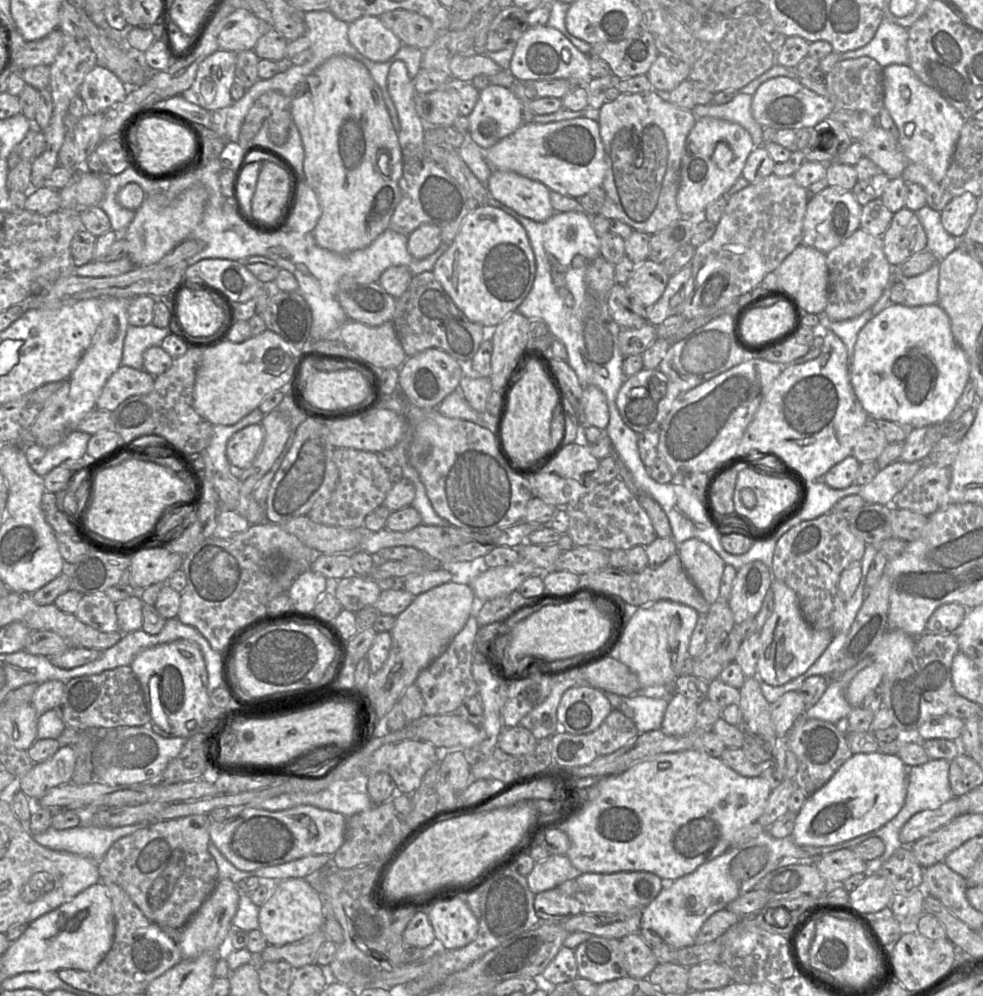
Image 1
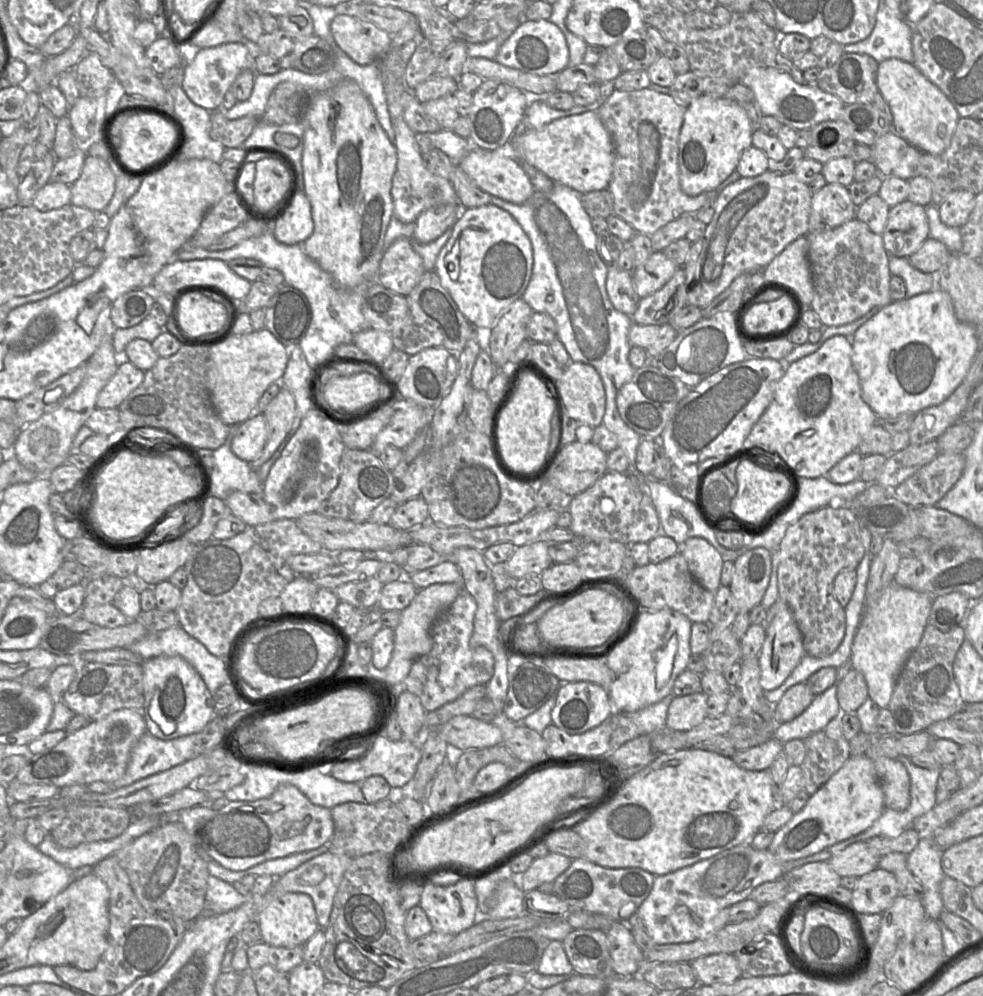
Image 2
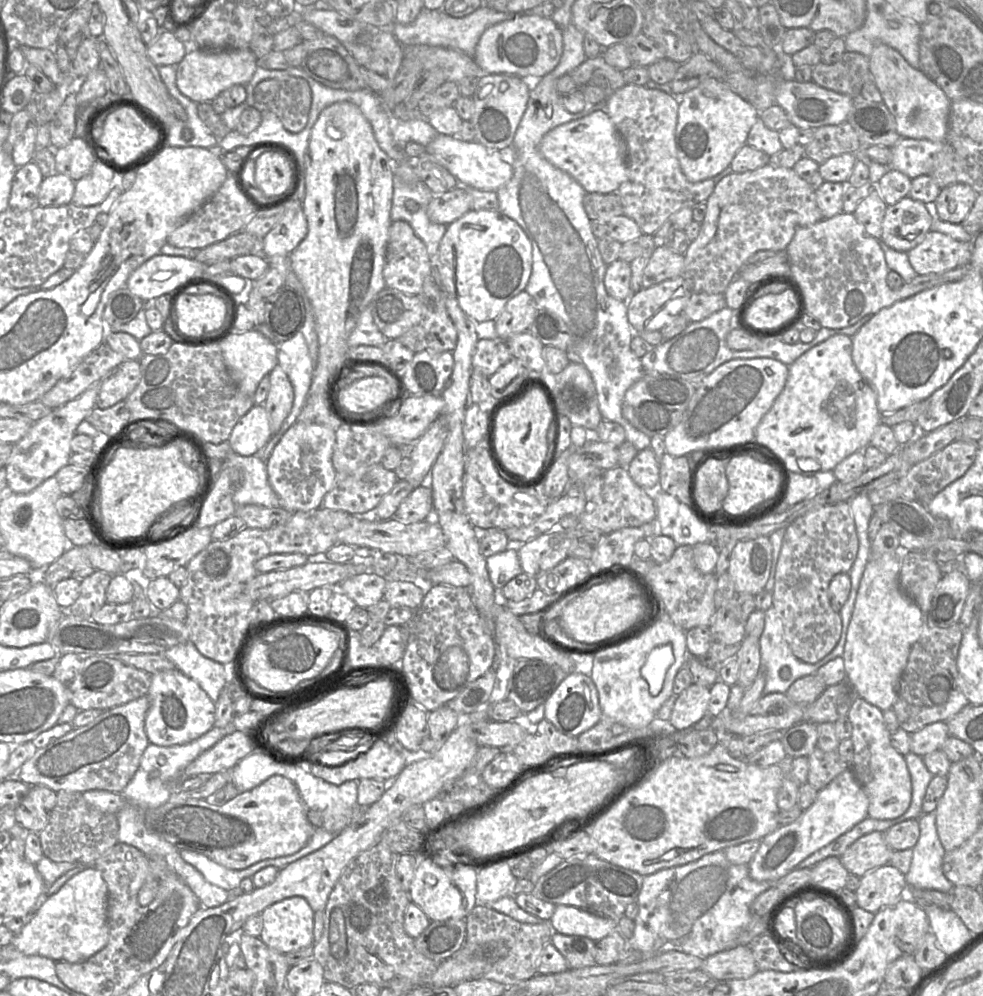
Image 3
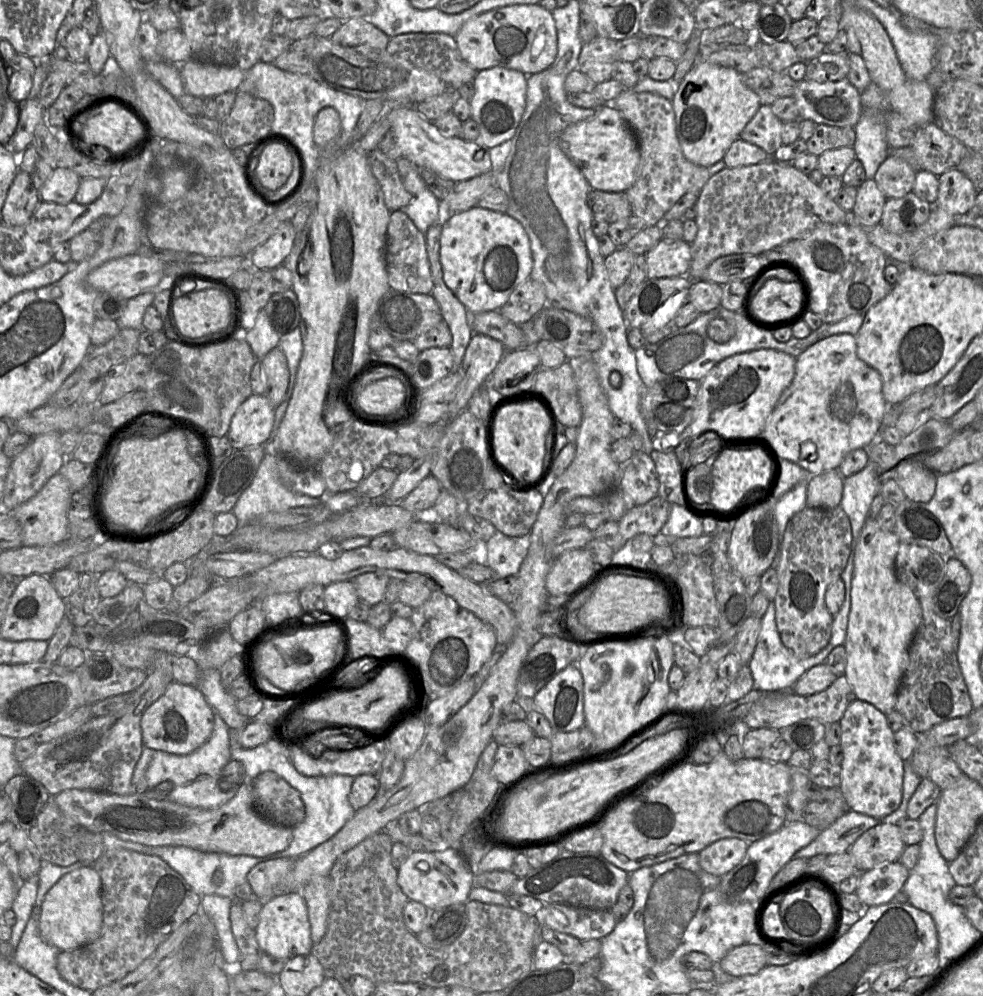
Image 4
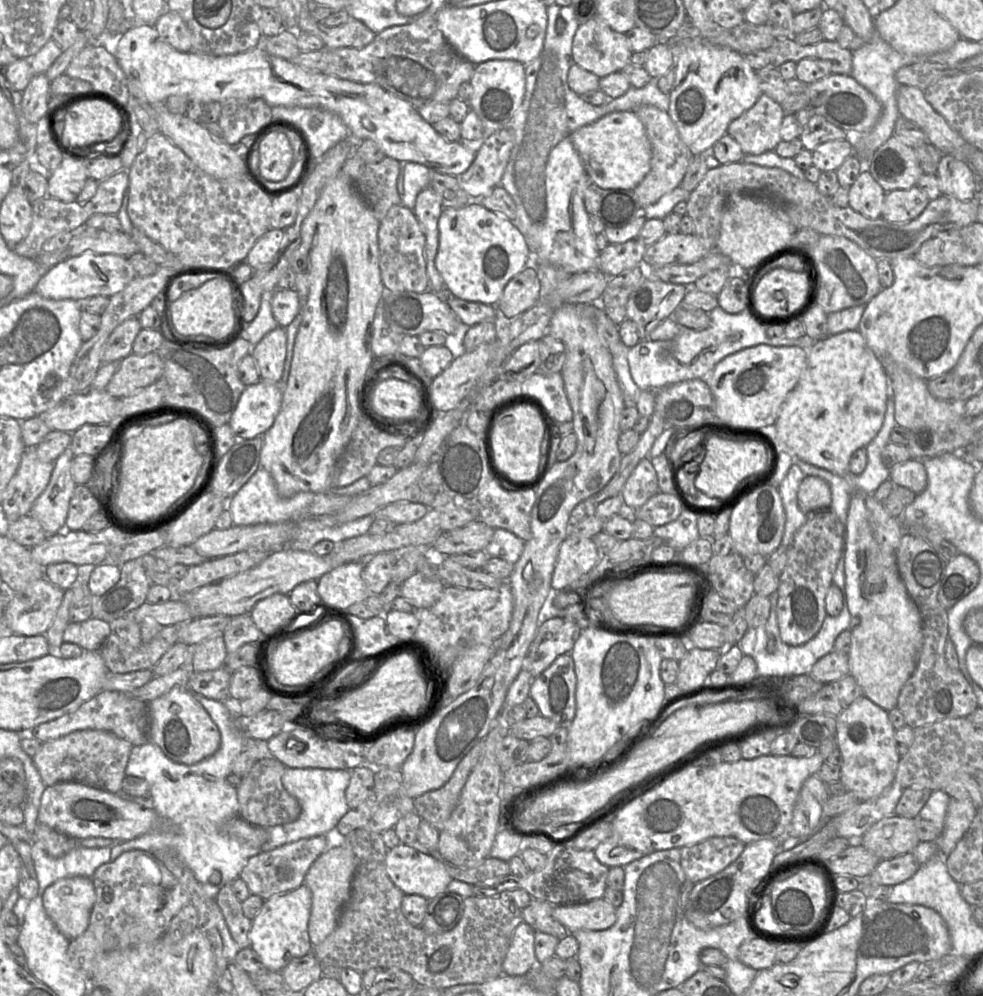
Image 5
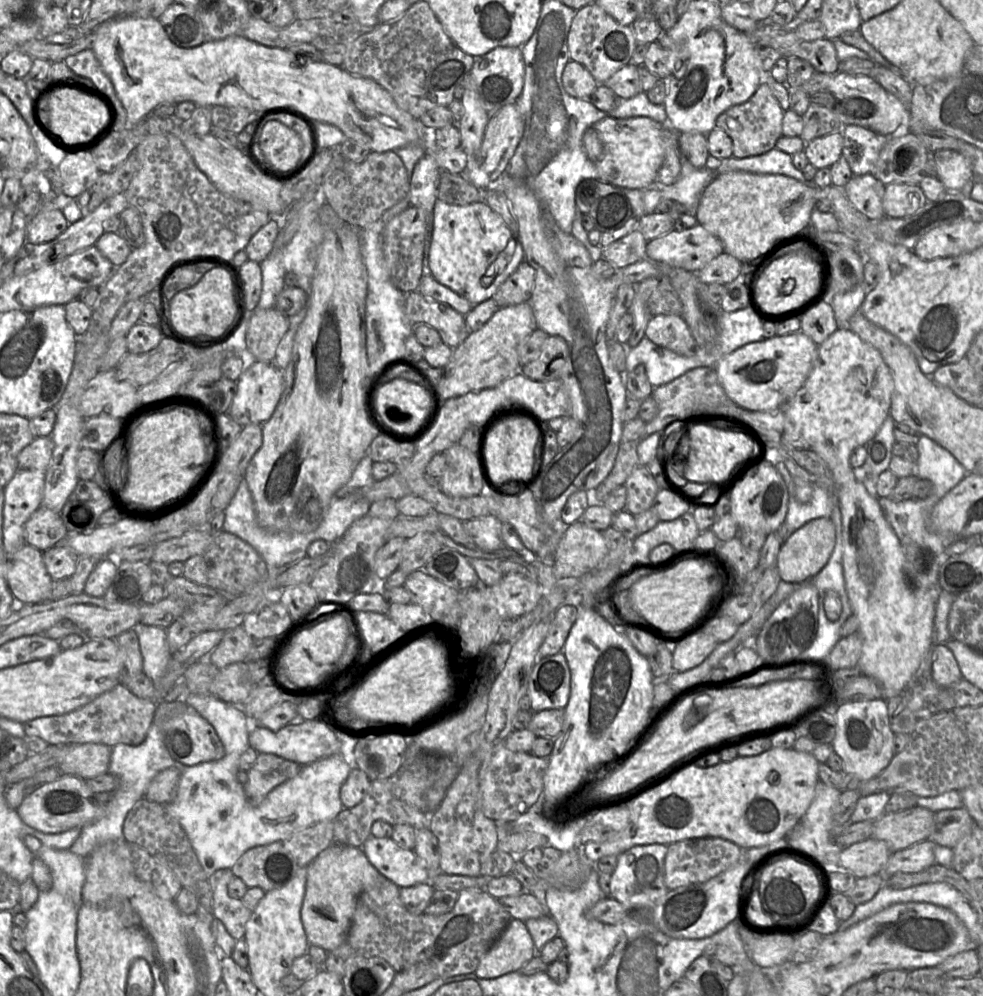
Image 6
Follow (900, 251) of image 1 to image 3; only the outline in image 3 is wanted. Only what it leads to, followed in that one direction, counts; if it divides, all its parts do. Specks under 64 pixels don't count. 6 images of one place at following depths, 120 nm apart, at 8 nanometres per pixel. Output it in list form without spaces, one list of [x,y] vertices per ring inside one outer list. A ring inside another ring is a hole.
[[[910,196],[902,198],[887,206],[881,240],[890,248],[907,253],[931,231],[934,217],[930,206]]]

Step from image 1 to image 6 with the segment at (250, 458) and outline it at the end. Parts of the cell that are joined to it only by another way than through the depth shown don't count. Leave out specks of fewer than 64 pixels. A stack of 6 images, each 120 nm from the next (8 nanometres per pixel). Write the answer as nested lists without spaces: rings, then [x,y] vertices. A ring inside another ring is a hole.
[[[249,360],[237,380],[237,390],[228,414],[242,427],[250,424],[262,425],[273,415],[283,391],[284,372],[274,362]]]

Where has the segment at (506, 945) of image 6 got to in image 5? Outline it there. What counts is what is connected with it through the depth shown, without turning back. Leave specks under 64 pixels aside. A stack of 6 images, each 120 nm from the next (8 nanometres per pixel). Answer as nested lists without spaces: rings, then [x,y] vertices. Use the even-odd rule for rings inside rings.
[[[525,922],[514,930],[511,944],[502,964],[502,975],[524,976],[536,966],[535,931]]]

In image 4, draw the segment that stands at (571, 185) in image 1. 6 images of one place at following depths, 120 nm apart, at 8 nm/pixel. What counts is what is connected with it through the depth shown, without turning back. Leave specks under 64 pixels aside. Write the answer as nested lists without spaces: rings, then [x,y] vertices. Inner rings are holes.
[[[602,106],[593,117],[567,127],[560,135],[559,146],[579,168],[591,189],[625,192],[635,182],[640,162],[638,141],[614,107]]]

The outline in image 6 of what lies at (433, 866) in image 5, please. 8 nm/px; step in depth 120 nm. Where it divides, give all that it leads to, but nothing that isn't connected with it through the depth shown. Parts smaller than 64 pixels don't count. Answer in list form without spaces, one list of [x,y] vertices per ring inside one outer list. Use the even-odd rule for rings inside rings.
[[[370,836],[361,848],[381,875],[399,888],[429,882],[431,872],[415,852],[400,847],[391,838]]]

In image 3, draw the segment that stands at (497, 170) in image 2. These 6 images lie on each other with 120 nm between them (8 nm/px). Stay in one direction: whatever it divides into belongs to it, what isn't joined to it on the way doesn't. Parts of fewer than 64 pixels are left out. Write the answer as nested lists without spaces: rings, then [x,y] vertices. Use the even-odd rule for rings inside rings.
[[[438,134],[425,149],[465,187],[497,191],[513,175],[512,165],[502,160],[499,150],[487,148],[476,141],[465,142],[458,136]]]

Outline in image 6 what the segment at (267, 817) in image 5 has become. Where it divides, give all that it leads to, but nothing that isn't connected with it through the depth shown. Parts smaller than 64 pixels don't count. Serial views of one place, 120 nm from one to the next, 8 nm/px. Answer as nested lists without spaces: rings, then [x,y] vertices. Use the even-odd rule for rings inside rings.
[[[258,754],[243,785],[248,800],[260,804],[278,785],[295,777],[302,766],[275,754]]]

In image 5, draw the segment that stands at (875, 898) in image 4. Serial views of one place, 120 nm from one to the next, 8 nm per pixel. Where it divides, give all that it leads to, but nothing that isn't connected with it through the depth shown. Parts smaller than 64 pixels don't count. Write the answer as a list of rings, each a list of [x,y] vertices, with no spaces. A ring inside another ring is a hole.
[[[913,852],[894,858],[881,860],[867,879],[861,879],[869,884],[894,886],[911,878],[920,868]]]

